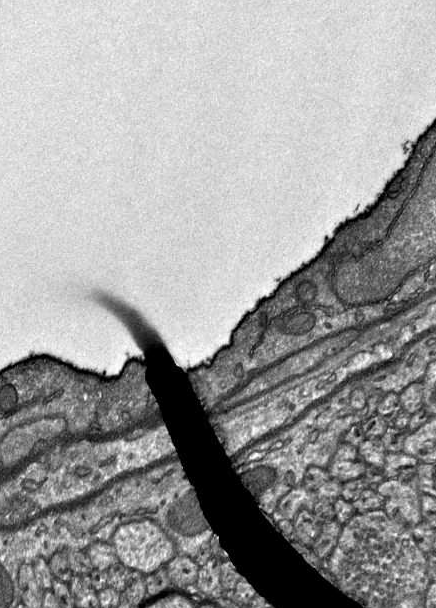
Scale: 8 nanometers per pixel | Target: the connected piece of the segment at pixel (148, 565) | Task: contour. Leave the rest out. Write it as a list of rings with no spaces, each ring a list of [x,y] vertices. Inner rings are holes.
[[[150,519],[121,524],[110,542],[119,562],[144,575],[164,567],[178,554],[174,542]]]

